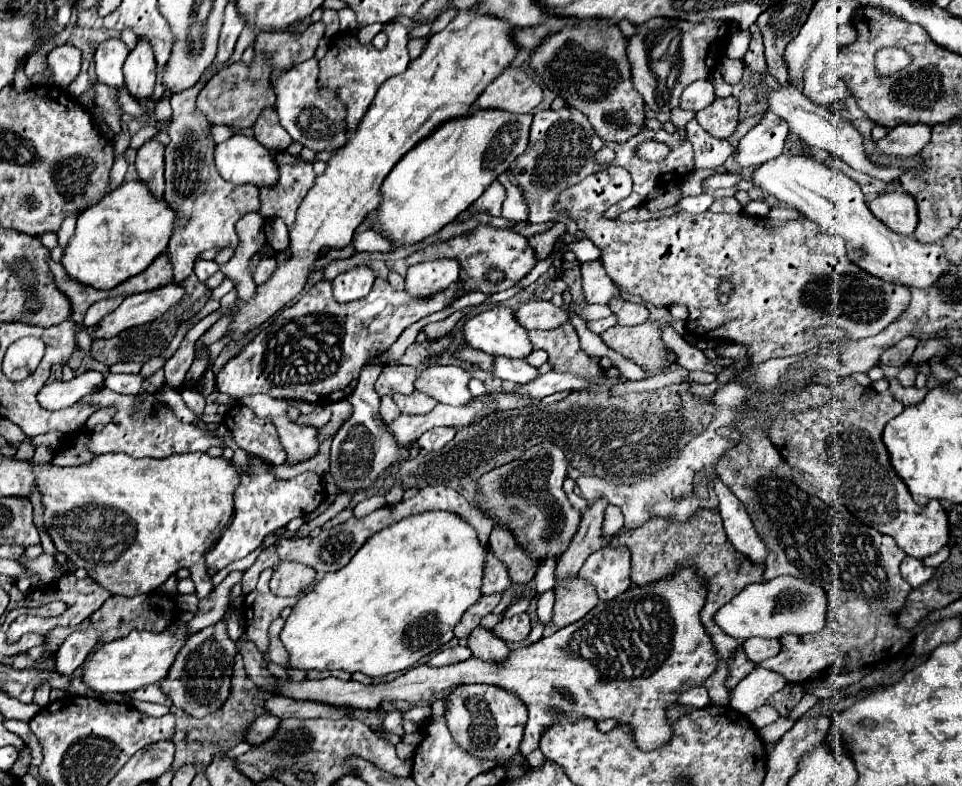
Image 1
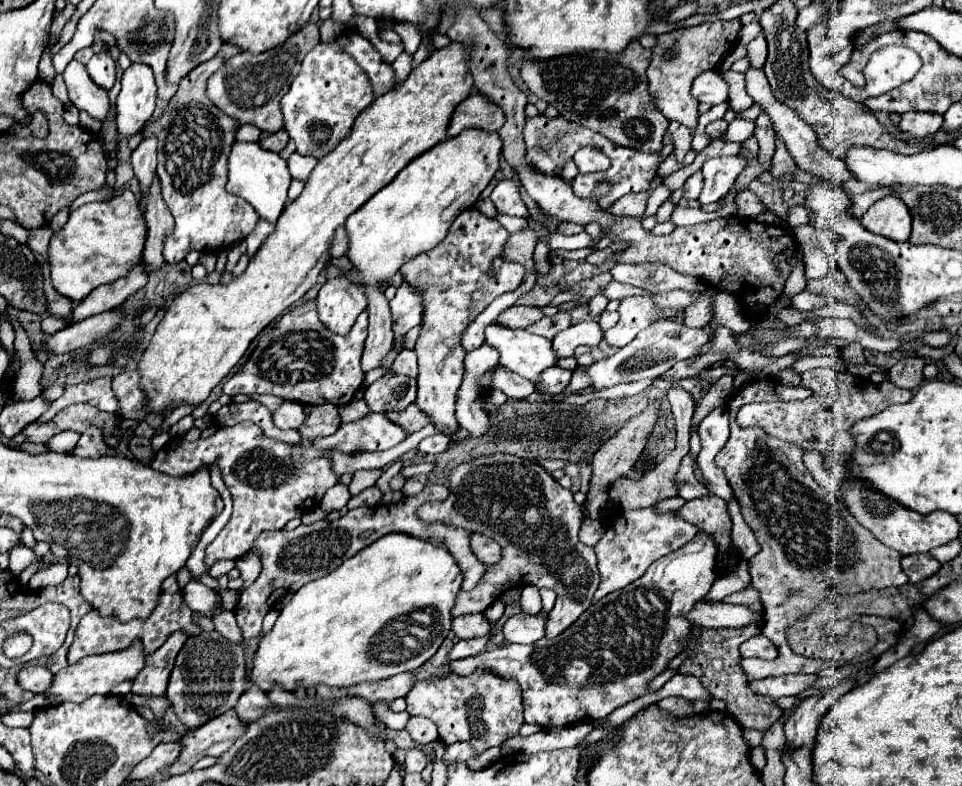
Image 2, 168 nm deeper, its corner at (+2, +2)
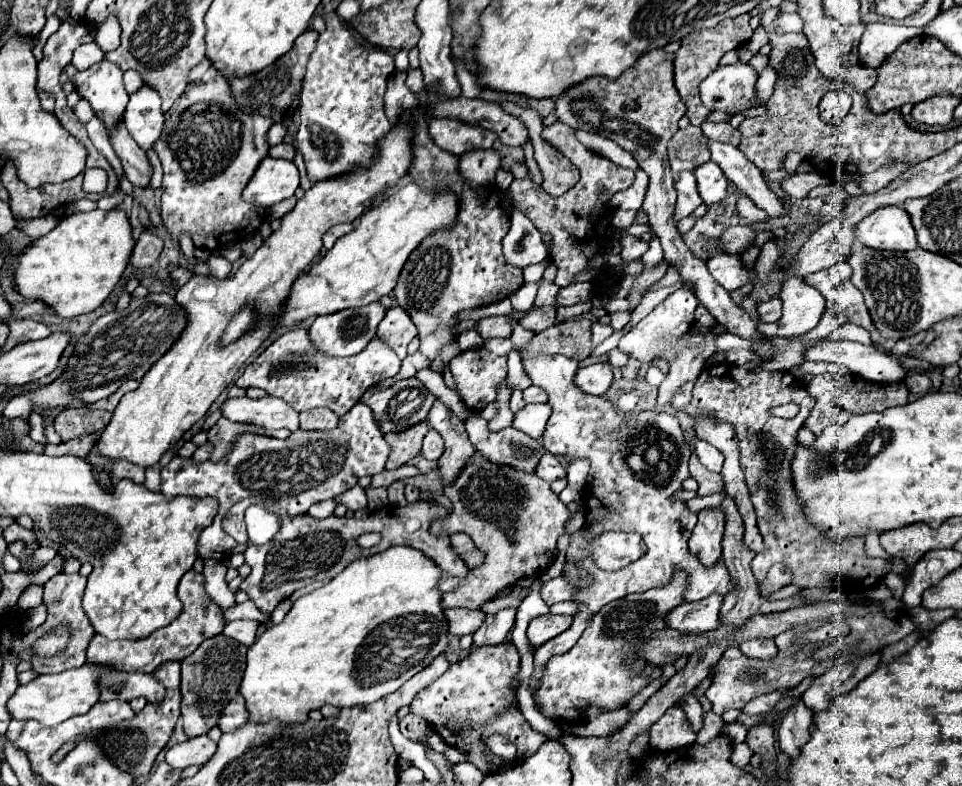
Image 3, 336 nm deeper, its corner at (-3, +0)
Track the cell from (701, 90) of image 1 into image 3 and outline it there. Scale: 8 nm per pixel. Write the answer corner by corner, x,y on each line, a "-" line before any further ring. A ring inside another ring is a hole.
730,64
718,66
702,84
700,98
706,108
724,110
726,114
736,114
750,108
754,98
756,72
750,64

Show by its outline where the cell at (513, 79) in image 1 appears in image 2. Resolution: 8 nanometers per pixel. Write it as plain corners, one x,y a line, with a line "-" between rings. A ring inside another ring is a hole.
471,94
457,104
447,128
447,138
453,138
467,128
497,132
503,126
503,122
505,114
499,110
497,104
487,102
483,94

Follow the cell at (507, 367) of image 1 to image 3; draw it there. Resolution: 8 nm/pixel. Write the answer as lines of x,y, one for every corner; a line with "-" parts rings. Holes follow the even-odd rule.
590,364
576,372
574,384
580,388
580,392
604,394
612,384
612,370
606,364

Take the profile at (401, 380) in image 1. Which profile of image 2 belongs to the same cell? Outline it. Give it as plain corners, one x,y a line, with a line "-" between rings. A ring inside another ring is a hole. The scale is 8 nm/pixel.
391,376
379,378
365,390
365,402
373,412
391,412
405,410
417,398
417,380
409,376

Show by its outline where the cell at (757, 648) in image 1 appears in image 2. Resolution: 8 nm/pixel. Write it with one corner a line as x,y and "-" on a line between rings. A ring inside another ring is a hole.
763,634
745,640
745,642
739,646
739,652
741,652
743,658
763,658
763,660
773,660
773,658
777,658
777,648
775,648
773,642
769,642
769,638
765,638

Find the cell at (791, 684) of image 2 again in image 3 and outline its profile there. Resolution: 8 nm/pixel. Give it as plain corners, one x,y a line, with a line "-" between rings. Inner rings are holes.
768,692
766,696
756,696
754,700
750,700
750,704
744,706
744,712
748,714
762,714
762,712
768,712
770,708
774,708
774,704
786,696
788,692

